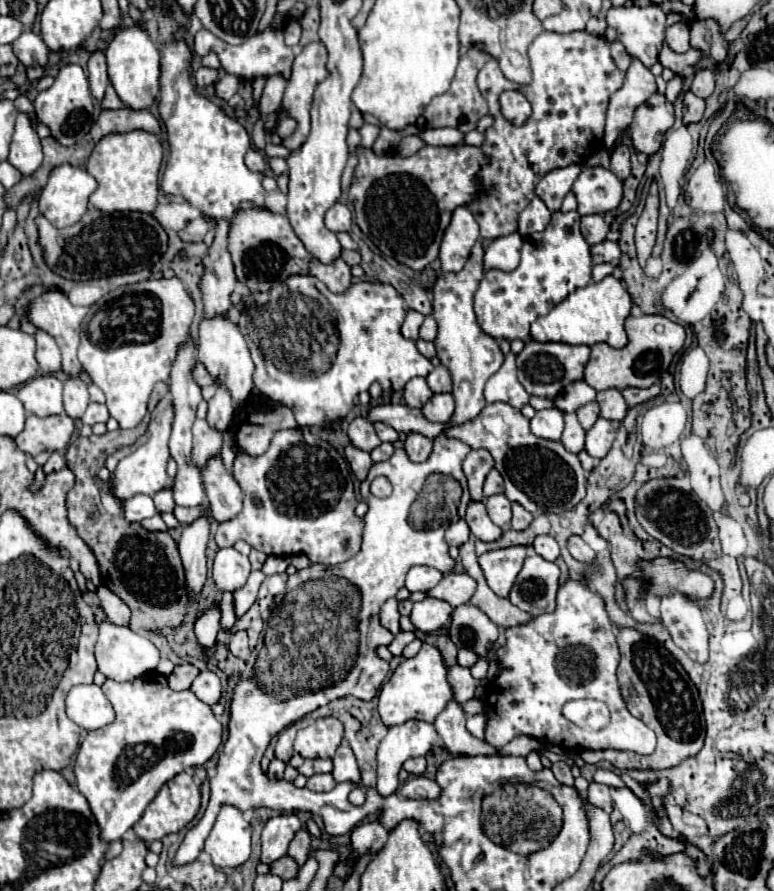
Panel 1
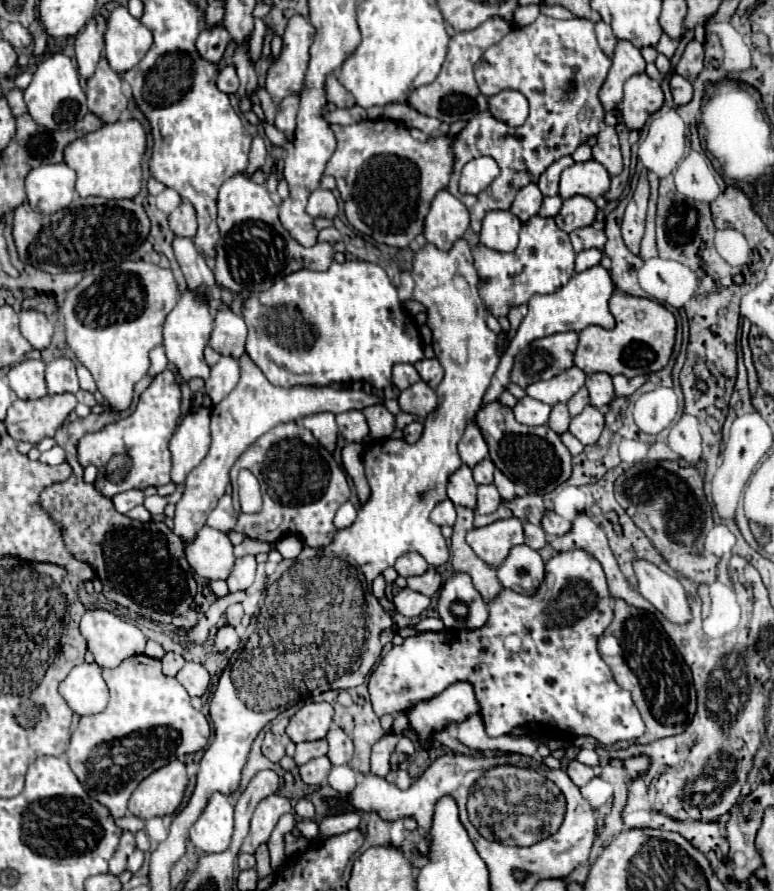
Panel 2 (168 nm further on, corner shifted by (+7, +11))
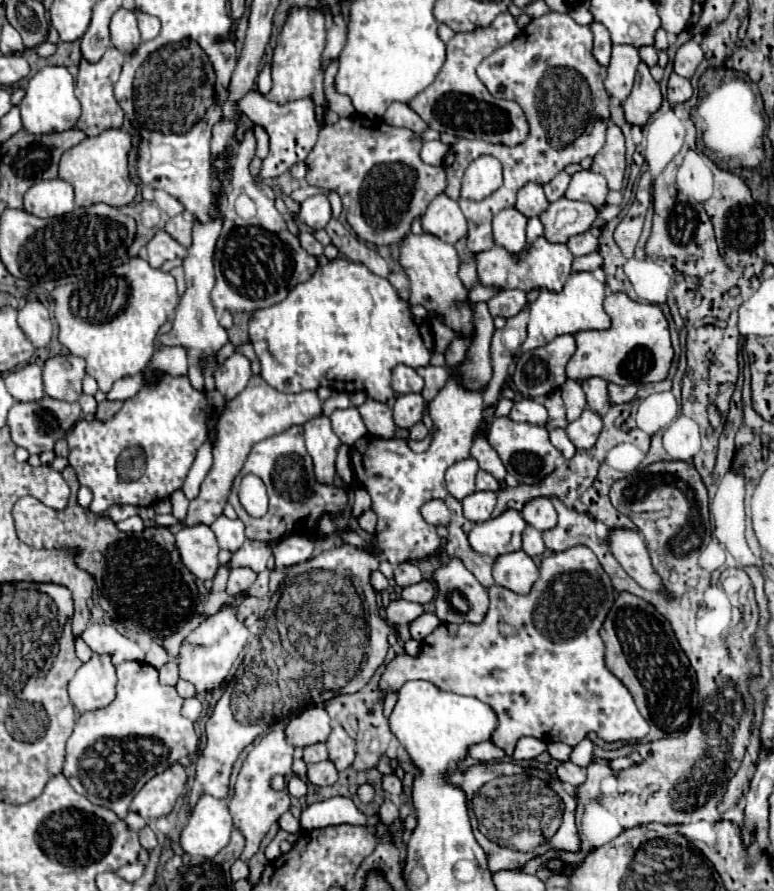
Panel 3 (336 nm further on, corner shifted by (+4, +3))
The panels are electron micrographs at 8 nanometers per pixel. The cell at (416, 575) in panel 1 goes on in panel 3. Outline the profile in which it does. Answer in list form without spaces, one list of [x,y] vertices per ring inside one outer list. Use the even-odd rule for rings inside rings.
[[[401,563],[395,567],[395,581],[399,587],[409,587],[409,585],[415,585],[423,579],[421,571],[417,565],[413,563]]]

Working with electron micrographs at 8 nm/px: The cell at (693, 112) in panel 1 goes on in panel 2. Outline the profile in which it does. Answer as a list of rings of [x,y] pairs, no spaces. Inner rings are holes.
[[[674,73],[670,77],[670,87],[674,95],[674,105],[686,105],[692,101],[692,83],[686,77]]]

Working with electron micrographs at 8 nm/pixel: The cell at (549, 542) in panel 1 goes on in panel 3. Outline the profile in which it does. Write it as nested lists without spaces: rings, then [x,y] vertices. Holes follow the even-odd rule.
[[[527,525],[525,533],[523,533],[523,551],[531,557],[535,555],[543,555],[545,553],[545,543],[543,543],[543,537],[537,529],[533,529],[531,525]]]

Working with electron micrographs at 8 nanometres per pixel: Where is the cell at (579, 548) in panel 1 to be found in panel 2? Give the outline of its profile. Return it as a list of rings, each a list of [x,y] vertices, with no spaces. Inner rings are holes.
[[[546,511],[544,517],[542,517],[542,521],[540,521],[540,525],[550,535],[564,535],[564,533],[570,531],[570,521],[564,519],[564,517],[560,517],[554,511]]]

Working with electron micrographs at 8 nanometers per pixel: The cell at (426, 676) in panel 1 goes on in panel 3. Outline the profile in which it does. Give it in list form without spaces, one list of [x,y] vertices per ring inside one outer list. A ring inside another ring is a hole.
[[[573,547],[545,557],[539,567],[539,579],[529,595],[517,595],[505,587],[489,589],[489,611],[479,625],[439,625],[423,643],[419,655],[397,655],[383,671],[379,689],[383,695],[397,693],[403,683],[423,679],[437,685],[437,689],[471,695],[485,701],[497,713],[497,729],[491,741],[513,755],[515,743],[521,737],[535,737],[545,743],[561,741],[571,747],[579,745],[587,733],[595,731],[607,743],[635,743],[649,733],[647,721],[635,707],[627,687],[605,667],[603,641],[599,629],[613,607],[617,591],[609,575],[599,565],[599,559],[589,547]]]

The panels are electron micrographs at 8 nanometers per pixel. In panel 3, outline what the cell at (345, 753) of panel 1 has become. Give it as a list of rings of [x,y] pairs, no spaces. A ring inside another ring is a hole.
[[[341,725],[333,727],[333,731],[327,739],[327,747],[329,747],[329,761],[339,771],[345,771],[347,767],[351,767],[351,763],[355,759],[355,741],[345,733],[345,729]]]

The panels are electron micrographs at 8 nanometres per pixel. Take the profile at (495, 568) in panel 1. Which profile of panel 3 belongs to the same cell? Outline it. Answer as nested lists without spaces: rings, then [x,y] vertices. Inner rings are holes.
[[[507,509],[495,519],[475,523],[475,527],[469,533],[469,545],[479,555],[497,559],[505,553],[521,549],[521,533],[525,525],[527,523],[523,521],[519,511]]]

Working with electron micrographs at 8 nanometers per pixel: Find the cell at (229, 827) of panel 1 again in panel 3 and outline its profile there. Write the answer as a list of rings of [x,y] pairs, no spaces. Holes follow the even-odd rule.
[[[203,795],[181,831],[181,847],[187,855],[215,857],[225,845],[229,845],[231,831],[233,819],[227,801]]]

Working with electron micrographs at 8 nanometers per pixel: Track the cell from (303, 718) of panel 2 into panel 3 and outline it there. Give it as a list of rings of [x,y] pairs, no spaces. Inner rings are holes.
[[[311,707],[311,709],[305,709],[301,715],[293,717],[285,733],[287,733],[289,745],[293,747],[325,743],[331,733],[331,719],[323,707]]]

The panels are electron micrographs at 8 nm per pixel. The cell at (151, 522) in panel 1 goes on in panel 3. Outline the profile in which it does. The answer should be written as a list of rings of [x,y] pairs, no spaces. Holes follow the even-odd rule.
[[[139,515],[129,517],[129,519],[121,521],[121,523],[117,523],[117,527],[119,527],[121,531],[127,531],[127,533],[141,533],[141,531],[145,529],[145,525],[143,525],[143,521],[141,521]]]

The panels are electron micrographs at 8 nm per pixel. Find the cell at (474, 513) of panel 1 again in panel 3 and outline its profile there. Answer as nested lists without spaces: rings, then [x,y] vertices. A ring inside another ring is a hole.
[[[473,457],[451,465],[445,473],[445,485],[447,485],[449,495],[453,495],[457,501],[463,501],[467,495],[475,493],[477,469],[479,469],[479,465]]]

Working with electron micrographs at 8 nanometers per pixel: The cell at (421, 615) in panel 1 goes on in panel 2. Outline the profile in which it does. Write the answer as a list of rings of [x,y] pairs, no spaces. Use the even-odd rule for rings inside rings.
[[[402,589],[400,593],[394,595],[394,607],[400,615],[406,615],[406,617],[418,617],[428,605],[430,605],[430,599],[418,591],[412,591],[412,589]]]

